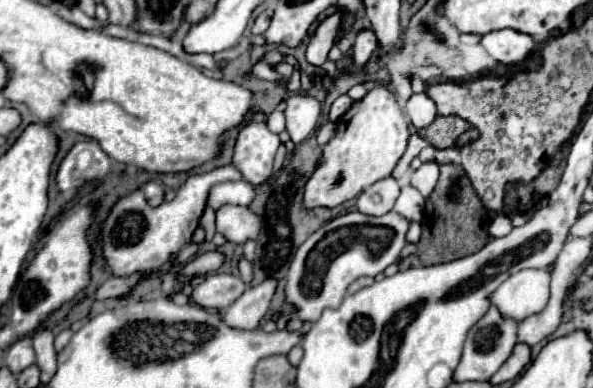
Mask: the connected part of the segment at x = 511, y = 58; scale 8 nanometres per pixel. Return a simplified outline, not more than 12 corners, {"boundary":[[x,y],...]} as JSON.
{"boundary":[[510,28],[488,32],[480,44],[504,64],[536,48],[532,36]]}

